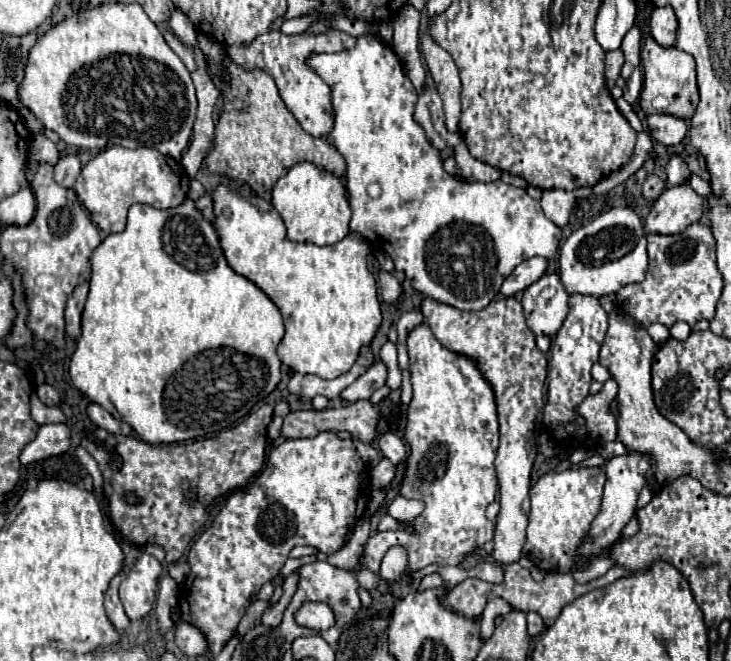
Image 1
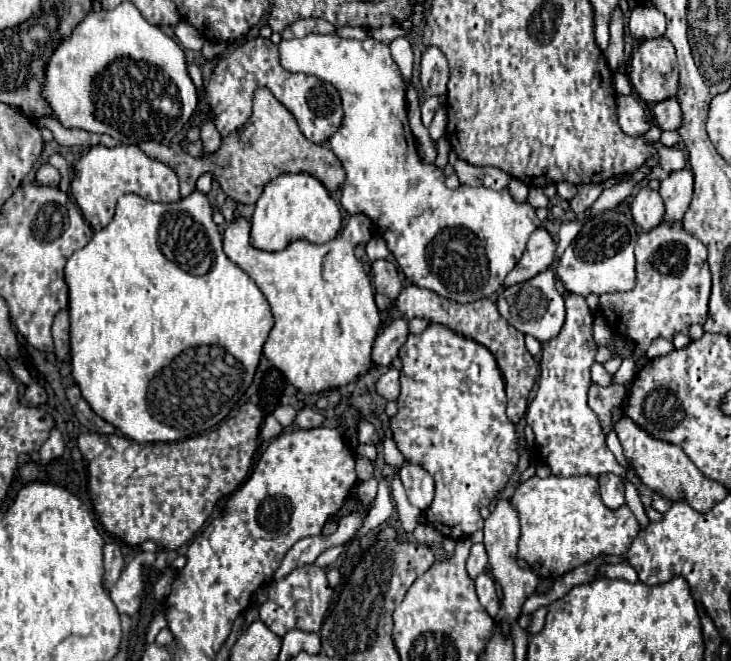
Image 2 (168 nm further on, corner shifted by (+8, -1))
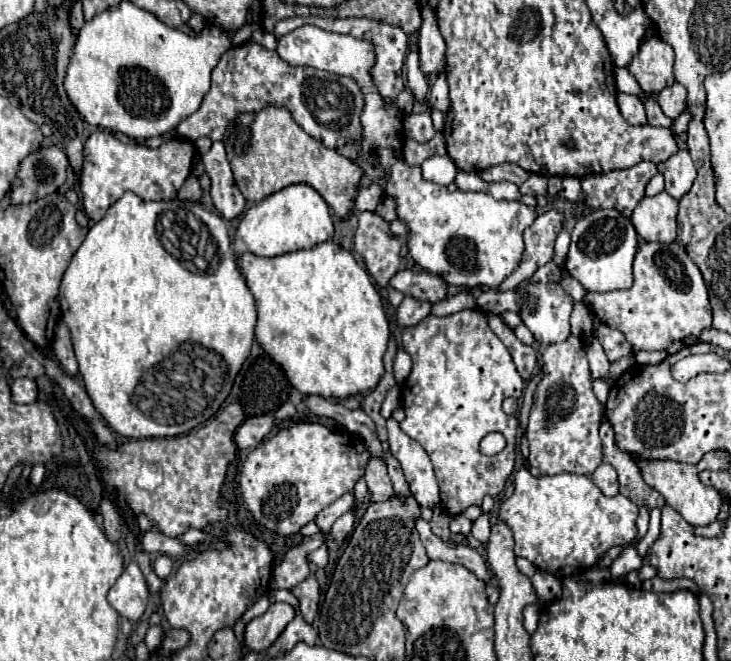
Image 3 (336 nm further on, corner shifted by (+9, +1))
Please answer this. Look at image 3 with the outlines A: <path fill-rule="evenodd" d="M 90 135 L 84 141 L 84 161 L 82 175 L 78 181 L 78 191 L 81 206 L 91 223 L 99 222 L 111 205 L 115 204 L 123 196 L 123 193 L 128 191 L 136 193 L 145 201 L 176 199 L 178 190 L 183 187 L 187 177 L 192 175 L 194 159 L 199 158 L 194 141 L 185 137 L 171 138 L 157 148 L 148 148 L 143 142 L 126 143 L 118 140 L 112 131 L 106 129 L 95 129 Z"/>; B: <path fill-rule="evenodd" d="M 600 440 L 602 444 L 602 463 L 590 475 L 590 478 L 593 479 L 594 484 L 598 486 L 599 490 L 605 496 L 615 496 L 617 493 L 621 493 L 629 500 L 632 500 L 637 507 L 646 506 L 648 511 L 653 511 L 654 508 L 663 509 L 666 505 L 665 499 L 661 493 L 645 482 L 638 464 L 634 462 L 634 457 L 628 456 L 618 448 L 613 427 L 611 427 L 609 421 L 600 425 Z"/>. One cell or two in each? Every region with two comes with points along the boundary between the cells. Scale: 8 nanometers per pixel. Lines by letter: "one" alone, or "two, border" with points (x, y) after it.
A: one
B: two, border (602, 463), (608, 463), (616, 472), (619, 492)

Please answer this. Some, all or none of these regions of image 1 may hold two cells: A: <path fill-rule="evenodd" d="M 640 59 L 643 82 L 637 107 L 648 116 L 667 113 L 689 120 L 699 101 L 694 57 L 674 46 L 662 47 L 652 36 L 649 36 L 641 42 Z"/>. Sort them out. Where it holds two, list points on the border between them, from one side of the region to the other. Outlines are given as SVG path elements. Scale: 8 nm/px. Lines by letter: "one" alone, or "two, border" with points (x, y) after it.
A: one

